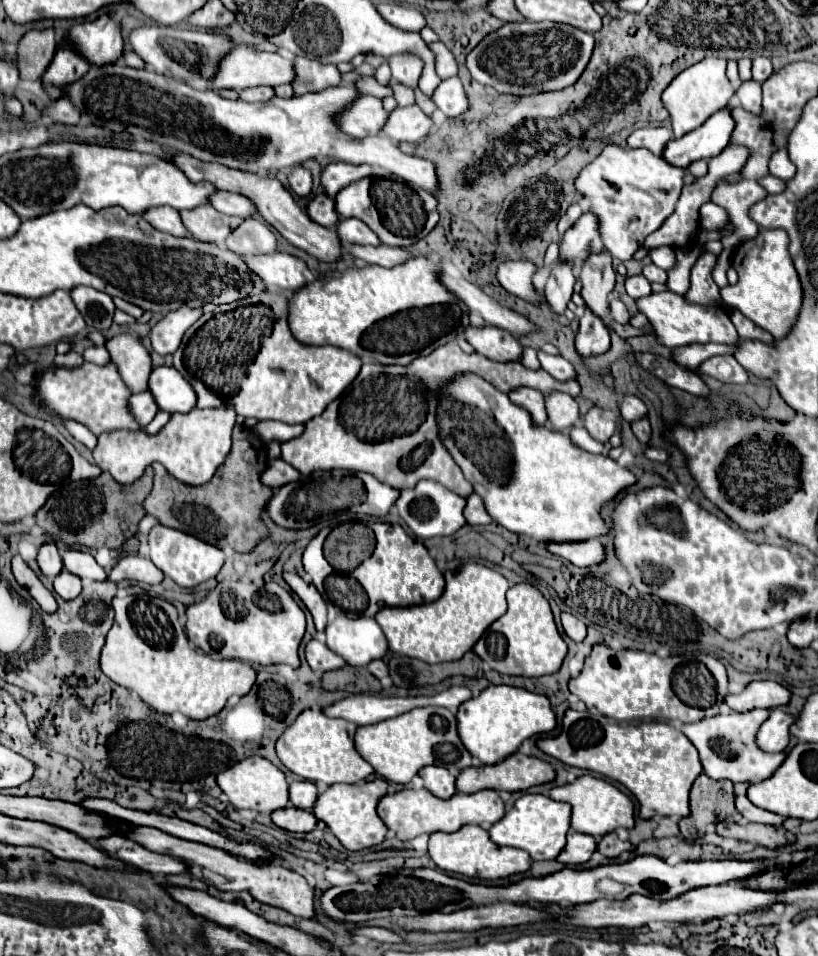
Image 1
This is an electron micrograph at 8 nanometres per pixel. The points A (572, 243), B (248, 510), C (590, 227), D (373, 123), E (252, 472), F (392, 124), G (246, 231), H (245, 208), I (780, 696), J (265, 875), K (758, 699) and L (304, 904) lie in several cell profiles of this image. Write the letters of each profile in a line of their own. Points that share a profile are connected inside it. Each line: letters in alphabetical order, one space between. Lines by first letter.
A C
B E
D
F
G
H
I K
J L

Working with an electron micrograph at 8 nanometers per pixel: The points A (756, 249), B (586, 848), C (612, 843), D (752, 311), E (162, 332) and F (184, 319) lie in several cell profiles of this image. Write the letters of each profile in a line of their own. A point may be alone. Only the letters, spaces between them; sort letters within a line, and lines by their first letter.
A D
B
C
E F

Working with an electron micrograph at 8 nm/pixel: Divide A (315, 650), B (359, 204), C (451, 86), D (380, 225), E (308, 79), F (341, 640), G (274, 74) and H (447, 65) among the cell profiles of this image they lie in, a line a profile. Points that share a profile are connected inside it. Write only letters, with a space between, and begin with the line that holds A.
A
B D
C
E
F
G
H

